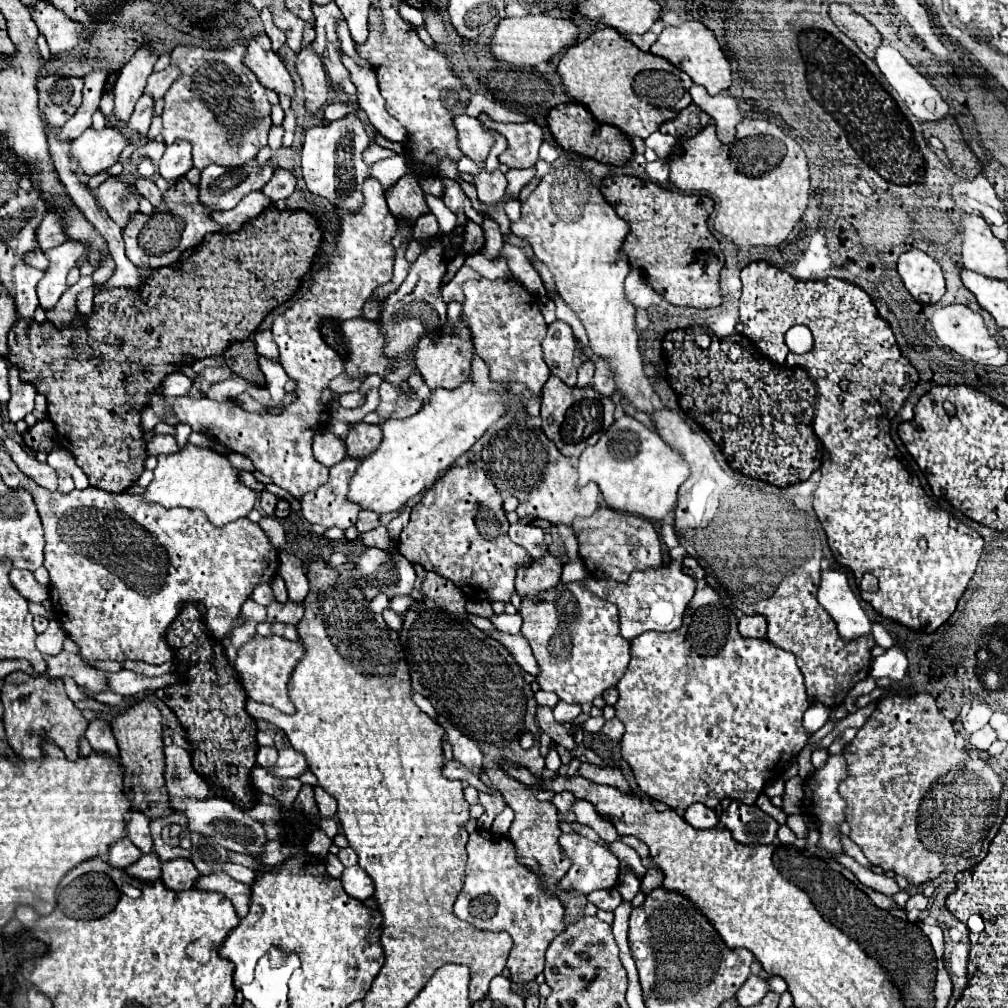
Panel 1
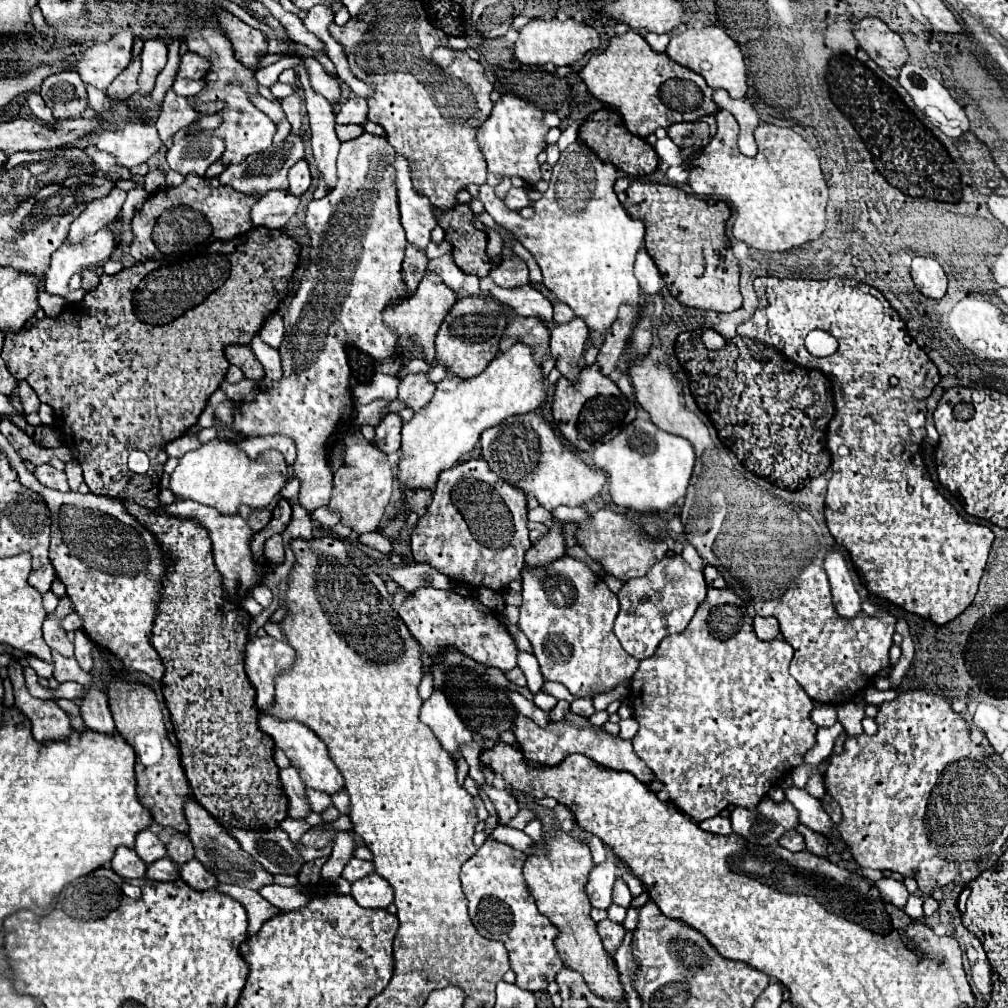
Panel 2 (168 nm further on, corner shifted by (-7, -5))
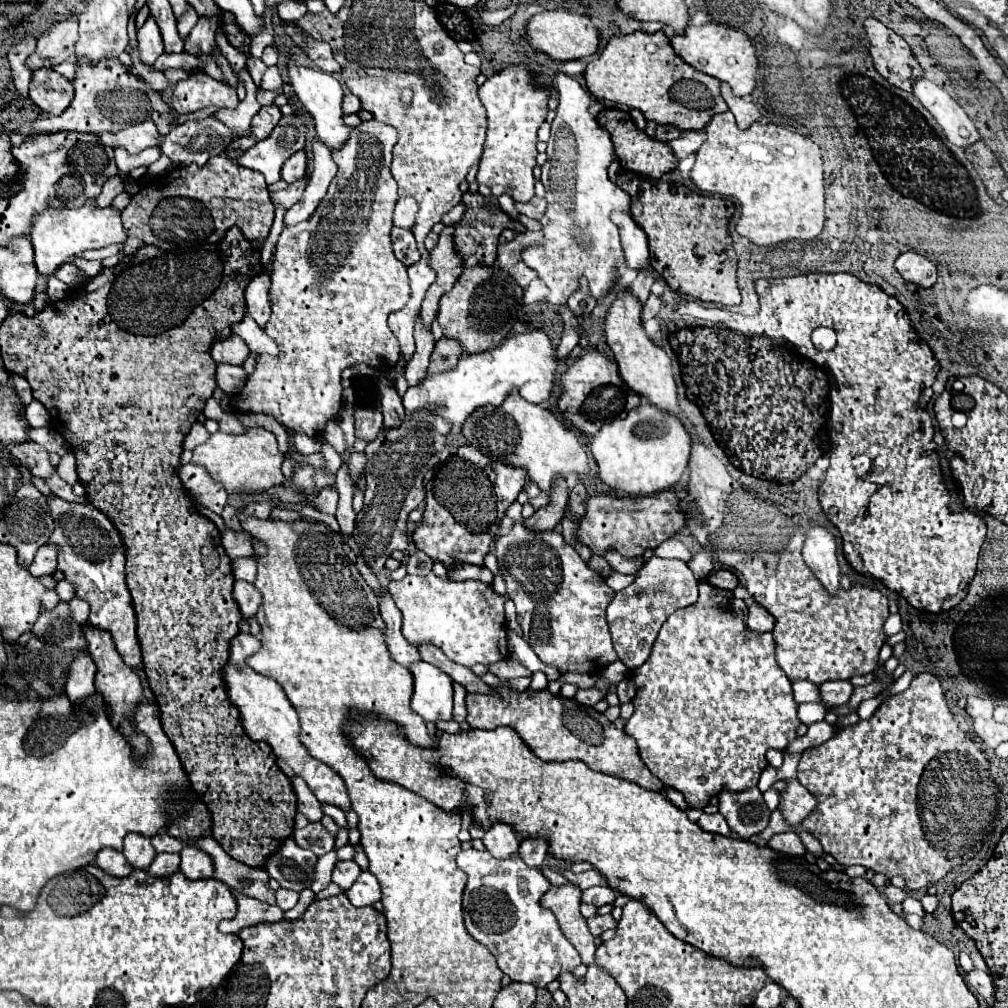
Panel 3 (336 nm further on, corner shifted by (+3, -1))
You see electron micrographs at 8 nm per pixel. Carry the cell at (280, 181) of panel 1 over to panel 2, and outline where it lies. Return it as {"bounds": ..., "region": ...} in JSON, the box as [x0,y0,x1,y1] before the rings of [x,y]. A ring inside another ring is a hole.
{"bounds":[289,160,311,196],"region":[[[299,160],[291,170],[289,170],[289,192],[295,196],[301,196],[307,192],[311,186],[311,174],[309,166],[305,160]]]}

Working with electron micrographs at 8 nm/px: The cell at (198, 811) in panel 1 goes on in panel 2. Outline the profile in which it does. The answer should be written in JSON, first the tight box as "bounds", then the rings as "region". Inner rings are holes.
{"bounds":[231,830,305,876],"region":[[[231,830],[233,838],[271,874],[299,876],[305,860],[283,830]]]}

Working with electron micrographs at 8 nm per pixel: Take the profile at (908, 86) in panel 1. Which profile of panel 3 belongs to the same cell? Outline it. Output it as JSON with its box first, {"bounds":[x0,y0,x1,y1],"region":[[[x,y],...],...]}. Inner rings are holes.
{"bounds":[911,78,981,148],"region":[[[917,78],[917,82],[913,82],[911,92],[933,114],[937,124],[943,128],[947,140],[955,146],[967,148],[981,138],[965,110],[935,82],[927,78]]]}

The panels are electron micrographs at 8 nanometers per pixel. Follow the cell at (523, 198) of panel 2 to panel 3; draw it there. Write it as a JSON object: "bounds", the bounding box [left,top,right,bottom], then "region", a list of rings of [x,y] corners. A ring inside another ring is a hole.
{"bounds":[515,196,545,218],"region":[[[533,196],[529,202],[515,202],[515,206],[521,214],[527,214],[531,218],[539,218],[545,212],[545,198]]]}

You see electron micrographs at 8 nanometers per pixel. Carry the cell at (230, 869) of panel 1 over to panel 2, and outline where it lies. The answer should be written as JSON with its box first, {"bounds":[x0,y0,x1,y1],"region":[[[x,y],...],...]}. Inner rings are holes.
{"bounds":[259,884,309,912],"region":[[[271,884],[271,886],[263,886],[263,890],[259,894],[265,900],[269,900],[273,906],[277,906],[279,910],[283,910],[283,912],[299,910],[299,908],[303,908],[303,906],[309,904],[309,896],[299,886],[285,888],[285,886]]]}

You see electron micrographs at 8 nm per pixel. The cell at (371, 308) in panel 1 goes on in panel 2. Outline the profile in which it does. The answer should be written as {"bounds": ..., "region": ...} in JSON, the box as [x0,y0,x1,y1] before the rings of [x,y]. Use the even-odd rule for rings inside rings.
{"bounds":[403,244,429,294],"region":[[[407,244],[405,248],[405,260],[403,260],[403,280],[409,288],[409,294],[413,294],[427,270],[429,258],[425,256],[425,250],[419,250],[413,244]]]}

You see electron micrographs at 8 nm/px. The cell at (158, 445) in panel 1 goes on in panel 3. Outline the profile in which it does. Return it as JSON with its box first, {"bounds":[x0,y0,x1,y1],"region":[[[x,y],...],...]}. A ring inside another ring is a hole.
{"bounds":[183,422,209,450],"region":[[[195,422],[193,428],[189,430],[189,434],[183,440],[183,450],[193,450],[195,446],[199,446],[201,442],[205,442],[209,438],[209,432],[205,430],[205,426],[201,422]]]}

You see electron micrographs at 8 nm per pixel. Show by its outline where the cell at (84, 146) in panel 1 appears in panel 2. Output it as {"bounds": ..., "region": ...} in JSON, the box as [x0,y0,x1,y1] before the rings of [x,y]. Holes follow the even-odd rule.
{"bounds":[97,124,163,168],"region":[[[127,124],[123,130],[103,130],[97,138],[97,148],[113,154],[121,166],[133,168],[147,162],[163,148],[157,128],[153,124]]]}

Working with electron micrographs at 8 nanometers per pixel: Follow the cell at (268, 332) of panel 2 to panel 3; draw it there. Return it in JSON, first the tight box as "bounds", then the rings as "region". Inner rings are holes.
{"bounds":[245,274,271,328],"region":[[[259,274],[255,276],[247,290],[245,290],[245,300],[247,300],[247,312],[249,316],[253,316],[253,320],[257,322],[257,326],[265,328],[265,324],[269,322],[271,316],[271,308],[269,308],[269,274]]]}

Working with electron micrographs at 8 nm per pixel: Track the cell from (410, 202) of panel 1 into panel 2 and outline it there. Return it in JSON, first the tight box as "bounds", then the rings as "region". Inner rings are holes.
{"bounds":[437,204,501,278],"region":[[[457,204],[455,210],[447,214],[437,212],[439,226],[449,234],[447,242],[453,246],[453,260],[465,274],[475,274],[479,278],[489,276],[489,272],[501,264],[501,258],[489,258],[485,252],[487,234],[473,226],[475,214],[469,204]]]}

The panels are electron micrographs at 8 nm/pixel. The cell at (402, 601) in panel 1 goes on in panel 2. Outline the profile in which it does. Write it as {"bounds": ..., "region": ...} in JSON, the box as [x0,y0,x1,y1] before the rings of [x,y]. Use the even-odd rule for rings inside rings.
{"bounds":[399,588,517,672],"region":[[[419,588],[405,598],[399,616],[407,624],[413,638],[421,644],[423,652],[437,658],[445,648],[455,648],[483,666],[493,666],[503,672],[517,666],[517,648],[511,634],[501,624],[493,610],[483,606],[477,598],[465,598],[453,590]]]}

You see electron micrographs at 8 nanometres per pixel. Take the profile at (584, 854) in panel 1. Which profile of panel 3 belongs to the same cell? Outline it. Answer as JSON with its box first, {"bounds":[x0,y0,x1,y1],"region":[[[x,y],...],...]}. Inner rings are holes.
{"bounds":[583,888,617,908],"region":[[[587,888],[583,892],[583,902],[593,904],[597,908],[605,904],[613,904],[615,898],[617,898],[617,892],[613,888]]]}

